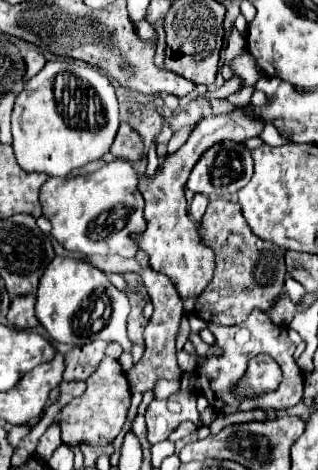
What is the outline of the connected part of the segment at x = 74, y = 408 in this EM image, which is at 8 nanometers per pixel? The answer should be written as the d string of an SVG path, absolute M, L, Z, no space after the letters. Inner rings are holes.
M105 357L97 371L85 379L87 389L81 397L73 399L69 405L63 407L59 415L61 425L61 439L65 445L89 443L89 445L105 445L111 443L119 433L127 417L127 409L131 405L131 393L127 387L125 373L121 371L117 359Z

